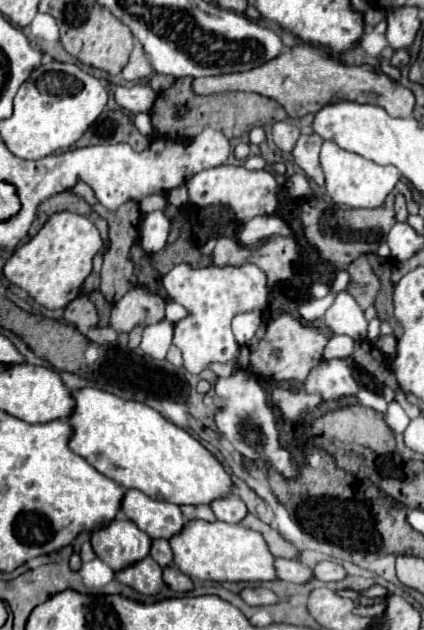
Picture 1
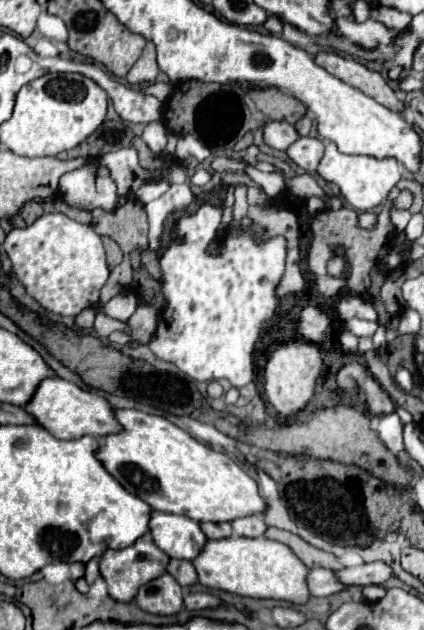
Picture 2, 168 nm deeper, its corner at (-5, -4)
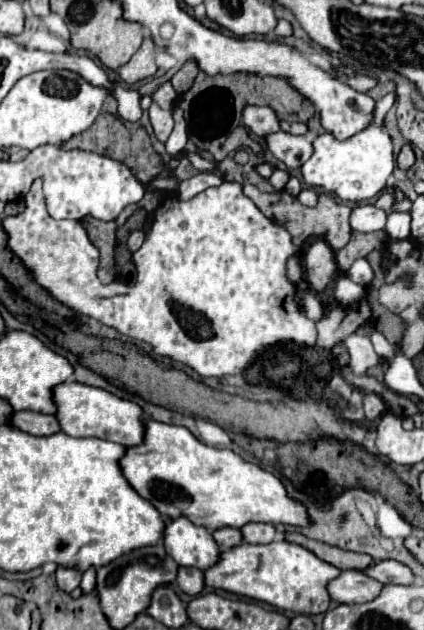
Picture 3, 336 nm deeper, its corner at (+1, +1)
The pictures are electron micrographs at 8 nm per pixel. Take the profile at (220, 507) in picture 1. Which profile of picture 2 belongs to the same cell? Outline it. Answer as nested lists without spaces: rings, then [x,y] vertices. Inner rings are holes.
[[[242,516],[238,520],[232,520],[232,528],[234,528],[234,534],[238,534],[238,536],[254,538],[254,536],[264,534],[266,524],[260,516]]]

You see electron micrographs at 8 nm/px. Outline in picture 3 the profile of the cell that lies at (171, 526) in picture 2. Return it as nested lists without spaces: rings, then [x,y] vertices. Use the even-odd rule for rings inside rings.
[[[186,517],[168,521],[164,547],[180,567],[196,567],[200,571],[214,567],[222,553],[218,543],[212,539],[212,533],[206,527],[190,523]]]

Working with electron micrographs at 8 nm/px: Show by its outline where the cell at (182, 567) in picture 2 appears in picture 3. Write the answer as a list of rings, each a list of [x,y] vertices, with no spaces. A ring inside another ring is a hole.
[[[180,567],[176,583],[186,595],[196,597],[204,589],[204,573],[200,569],[194,569],[194,567]]]

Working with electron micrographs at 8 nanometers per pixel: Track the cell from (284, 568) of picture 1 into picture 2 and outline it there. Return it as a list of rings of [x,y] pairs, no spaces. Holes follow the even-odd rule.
[[[326,568],[310,570],[306,576],[306,584],[308,584],[308,590],[312,596],[330,596],[330,594],[336,594],[344,588],[334,578],[334,572],[326,570]]]

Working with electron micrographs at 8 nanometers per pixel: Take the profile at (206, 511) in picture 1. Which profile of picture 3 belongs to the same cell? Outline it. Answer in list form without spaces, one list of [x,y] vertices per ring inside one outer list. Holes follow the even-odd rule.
[[[224,527],[224,529],[216,529],[214,533],[216,543],[220,545],[220,549],[228,551],[232,547],[238,547],[242,543],[242,531],[240,529],[232,529],[232,527]]]

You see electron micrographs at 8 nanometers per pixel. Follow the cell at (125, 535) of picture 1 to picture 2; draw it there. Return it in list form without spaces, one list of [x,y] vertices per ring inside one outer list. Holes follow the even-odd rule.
[[[146,534],[146,536],[140,536],[132,546],[126,546],[120,550],[106,550],[100,558],[100,574],[108,582],[108,592],[114,600],[130,602],[130,600],[134,600],[134,596],[142,584],[146,584],[166,572],[168,560],[170,560],[168,554],[162,552],[152,542],[152,538]]]

